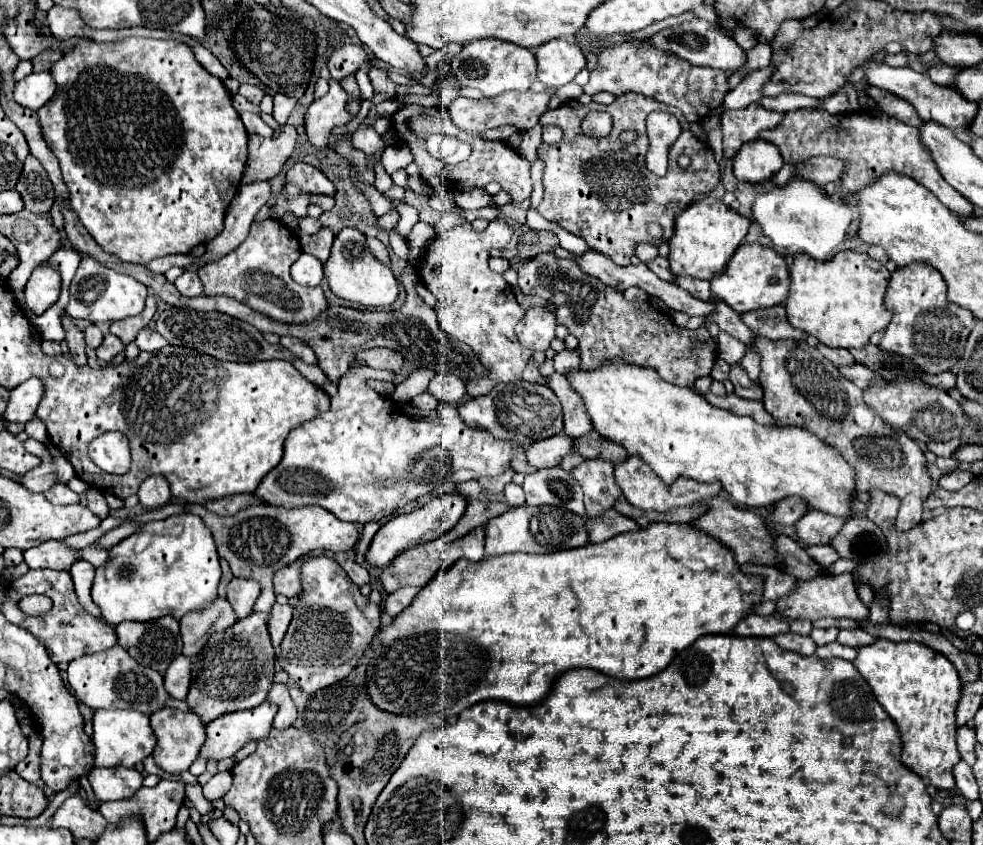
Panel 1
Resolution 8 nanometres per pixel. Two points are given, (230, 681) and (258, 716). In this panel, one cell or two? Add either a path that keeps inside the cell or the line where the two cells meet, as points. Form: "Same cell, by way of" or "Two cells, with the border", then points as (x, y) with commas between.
Two cells, with the border (206, 726), (225, 713), (257, 707), (257, 705), (267, 700)

